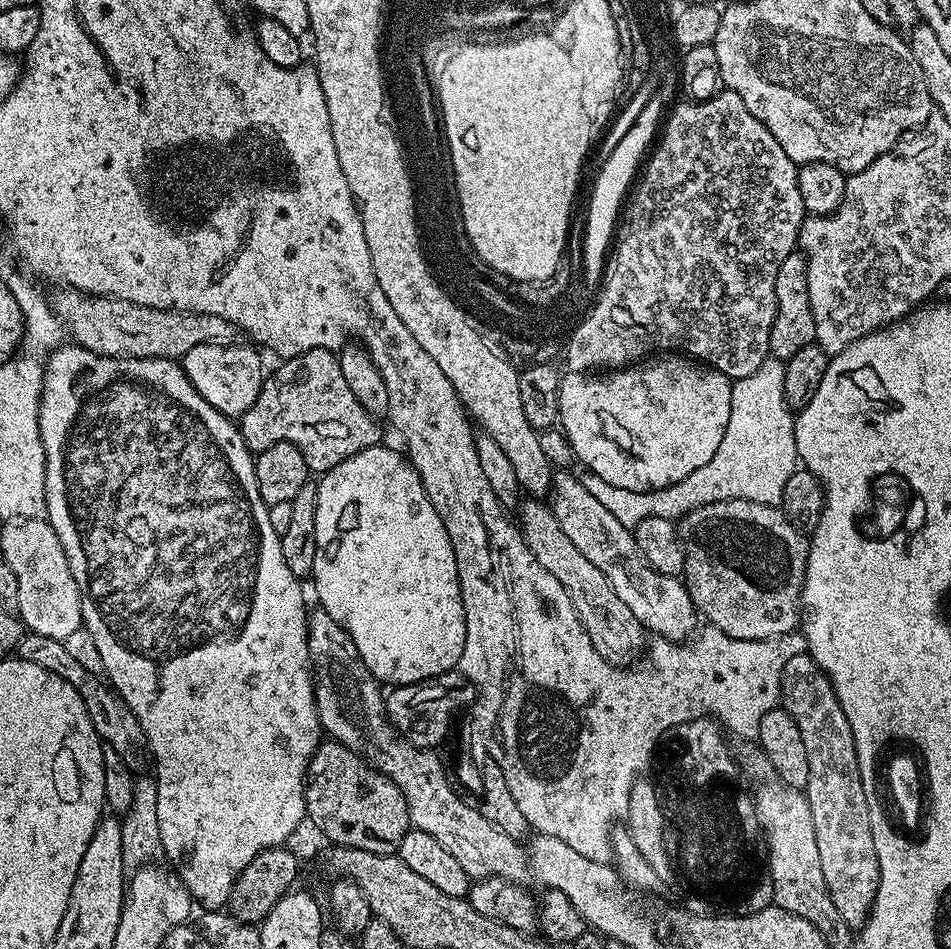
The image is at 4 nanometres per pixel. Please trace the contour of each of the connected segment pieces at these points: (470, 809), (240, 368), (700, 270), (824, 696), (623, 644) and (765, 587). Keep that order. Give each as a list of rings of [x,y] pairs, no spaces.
[[[323,610],[313,611],[307,625],[321,729],[331,739],[363,756],[372,767],[389,776],[406,798],[411,827],[434,834],[434,838],[438,838],[438,842],[458,858],[462,870],[466,870],[470,878],[484,880],[488,876],[500,876],[513,882],[523,881],[523,876],[527,877],[530,872],[525,849],[510,838],[510,834],[498,830],[498,826],[482,815],[479,808],[448,785],[435,751],[416,748],[397,732],[388,720],[382,685],[370,674],[366,662],[362,662],[344,625]]]
[[[240,343],[199,344],[182,357],[184,373],[190,378],[194,390],[198,390],[214,410],[229,418],[239,418],[254,406],[266,379],[259,354]]]
[[[722,90],[709,100],[683,103],[669,114],[665,124],[663,122],[664,137],[661,138],[656,153],[649,158],[648,165],[645,168],[643,166],[627,197],[626,207],[623,209],[622,219],[619,221],[614,243],[604,267],[604,277],[609,283],[604,289],[596,312],[572,340],[573,368],[609,363],[618,363],[625,367],[635,365],[653,354],[683,354],[703,362],[707,367],[716,368],[733,381],[746,378],[746,374],[754,374],[754,370],[758,370],[758,366],[762,366],[762,362],[769,359],[770,330],[776,317],[774,281],[778,279],[778,266],[782,266],[782,262],[791,252],[797,251],[800,223],[806,219],[802,194],[798,194],[798,166],[786,154],[786,150],[778,146],[778,138],[774,138],[774,134],[770,134],[770,130],[766,130],[766,126],[758,122],[758,118],[754,118],[750,110],[746,110],[746,102],[742,102],[738,94]]]
[[[805,654],[798,658],[790,658],[786,662],[786,670],[780,679],[780,699],[782,707],[798,722],[798,730],[802,730],[802,742],[806,745],[806,758],[810,758],[810,778],[806,795],[810,802],[810,814],[814,818],[814,838],[818,838],[818,858],[822,861],[822,878],[826,878],[826,886],[832,884],[830,898],[834,898],[834,906],[838,906],[838,914],[846,918],[848,927],[853,930],[863,928],[872,913],[872,904],[876,901],[876,891],[880,885],[880,867],[878,854],[872,856],[874,834],[868,836],[870,826],[870,810],[864,812],[864,802],[870,795],[862,786],[862,776],[856,757],[854,734],[850,730],[850,722],[846,722],[846,714],[842,714],[842,706],[834,694],[834,686],[830,678]]]
[[[528,498],[524,505],[521,503],[518,527],[520,536],[526,542],[530,554],[536,556],[540,563],[541,572],[547,572],[560,583],[563,595],[568,595],[572,603],[571,611],[580,619],[586,634],[590,634],[590,642],[594,642],[594,650],[606,658],[606,662],[628,666],[633,663],[636,655],[643,653],[646,648],[646,629],[640,625],[638,618],[630,611],[630,606],[614,594],[614,586],[606,582],[606,574],[594,566],[566,538],[562,526],[558,526],[558,518],[554,518],[551,507],[543,499]]]
[[[727,500],[726,502],[714,502],[706,506],[698,506],[694,511],[686,513],[678,521],[680,543],[684,545],[684,570],[682,579],[688,588],[690,598],[694,602],[697,613],[708,619],[711,627],[722,630],[722,634],[730,634],[730,638],[742,638],[743,640],[761,640],[762,638],[774,638],[778,634],[797,631],[802,620],[800,595],[804,589],[804,575],[806,574],[806,562],[808,561],[809,537],[796,525],[791,524],[779,507],[770,504],[759,504],[749,500]]]

